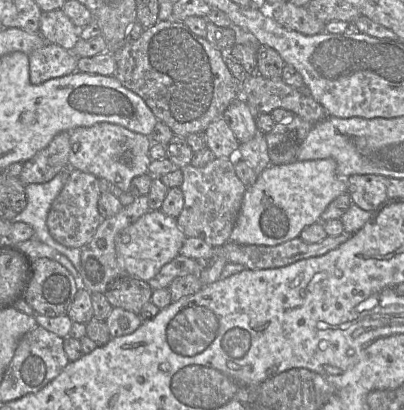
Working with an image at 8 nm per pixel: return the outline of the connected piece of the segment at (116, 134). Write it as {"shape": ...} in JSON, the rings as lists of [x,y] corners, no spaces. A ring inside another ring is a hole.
{"shape":[[[100,122],[89,127],[77,127],[70,132],[69,164],[77,170],[105,178],[120,188],[129,191],[133,178],[148,173],[152,161],[149,136],[133,132],[121,125]]]}

